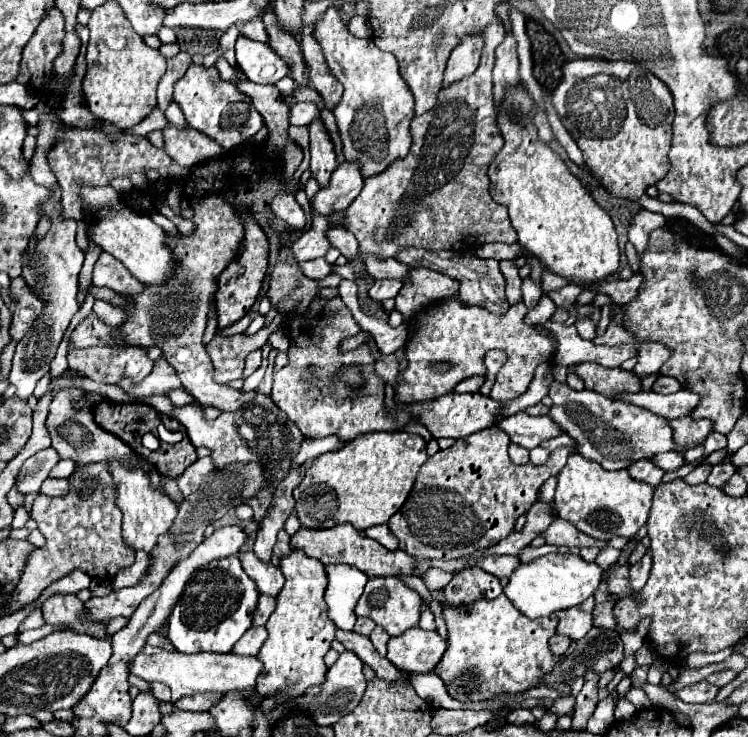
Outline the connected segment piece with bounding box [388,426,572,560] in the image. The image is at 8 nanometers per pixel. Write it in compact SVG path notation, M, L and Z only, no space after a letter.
M494 426L488 430L480 430L476 434L470 434L466 438L458 438L454 446L430 456L420 466L408 500L388 520L388 528L396 536L398 548L418 560L422 558L452 560L452 558L472 554L478 548L488 548L498 540L506 538L514 530L516 518L528 512L530 506L536 502L538 488L544 484L544 480L550 476L556 476L564 466L568 454L572 452L570 448L556 448L548 458L546 466L534 466L534 464L516 466L508 456L508 446L510 446L508 434L498 426Z

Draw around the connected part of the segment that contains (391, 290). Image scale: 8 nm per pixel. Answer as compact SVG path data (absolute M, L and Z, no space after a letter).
M395 279L376 280L369 290L369 296L377 302L382 302L386 298L396 298L400 288L402 282L396 282Z

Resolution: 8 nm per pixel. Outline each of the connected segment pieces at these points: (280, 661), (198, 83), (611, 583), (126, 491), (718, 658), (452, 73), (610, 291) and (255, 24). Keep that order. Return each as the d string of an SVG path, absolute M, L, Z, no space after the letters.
M292 550L290 556L282 558L280 570L286 584L276 598L276 610L266 622L268 638L256 656L264 664L256 688L262 696L260 710L264 710L266 718L290 700L288 694L306 694L308 688L326 682L328 666L324 664L324 656L330 650L336 630L336 624L328 618L324 602L324 590L328 584L324 564L306 556L302 550Z
M192 62L192 66L174 86L174 102L180 104L186 116L186 122L192 128L204 132L226 150L254 136L264 126L264 118L260 116L258 110L254 110L252 100L246 94L238 92L234 82L222 80L214 66L206 68L204 64Z
M614 562L612 566L608 566L606 574L608 574L608 590L612 594L616 594L618 598L622 596L630 596L628 594L628 568L630 564L620 564L620 562Z
M114 460L110 462L110 470L118 484L118 508L124 514L124 520L122 520L124 542L134 552L144 550L146 554L150 554L158 546L158 538L172 528L174 518L178 514L178 506L168 496L164 496L160 490L150 488L150 480L146 478L146 474L142 470L126 468Z
M726 648L716 653L695 652L686 658L686 662L684 662L683 666L688 666L689 668L700 668L708 664L719 663L726 660L726 658L728 658L732 653L732 648Z
M466 38L460 46L456 46L456 50L452 50L450 54L442 88L448 88L452 82L474 74L480 64L482 48L484 48L484 42L480 38Z
M638 272L634 274L630 280L610 280L610 282L600 282L600 290L604 294L608 294L616 304L624 306L630 300L634 300L638 296L638 290L644 282L644 276Z
M252 20L252 22L246 22L242 26L242 34L250 40L258 40L258 42L264 42L268 44L268 32L264 28L264 22L262 20Z

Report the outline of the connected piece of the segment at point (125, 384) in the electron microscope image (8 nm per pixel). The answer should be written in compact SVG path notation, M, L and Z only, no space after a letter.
M158 358L154 364L154 370L142 380L142 382L134 382L132 378L120 378L116 382L118 388L122 388L128 396L132 398L150 398L150 396L166 396L168 392L176 390L176 388L184 388L176 370L172 370L172 366L168 364L166 358Z

